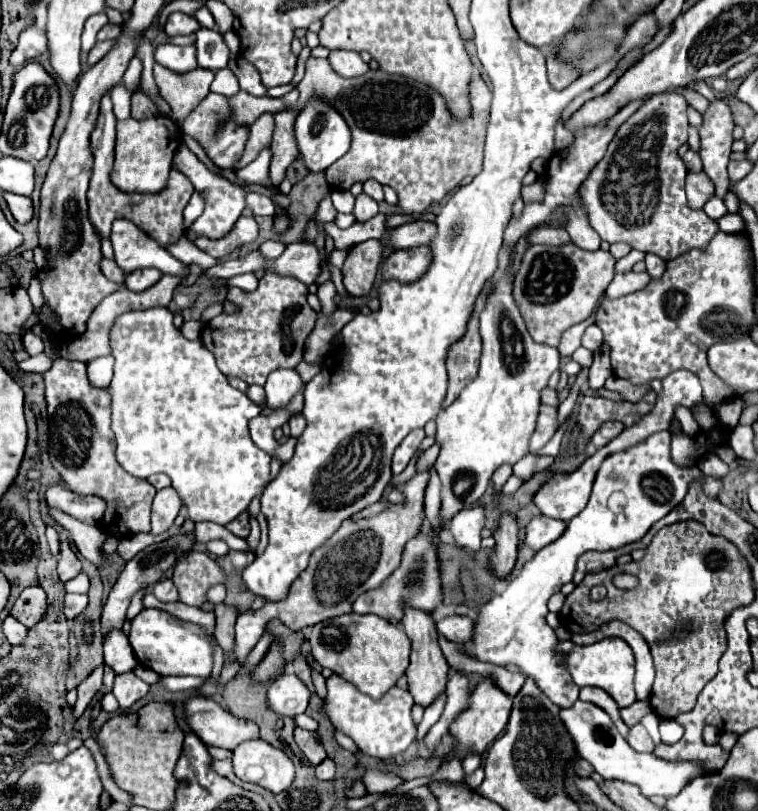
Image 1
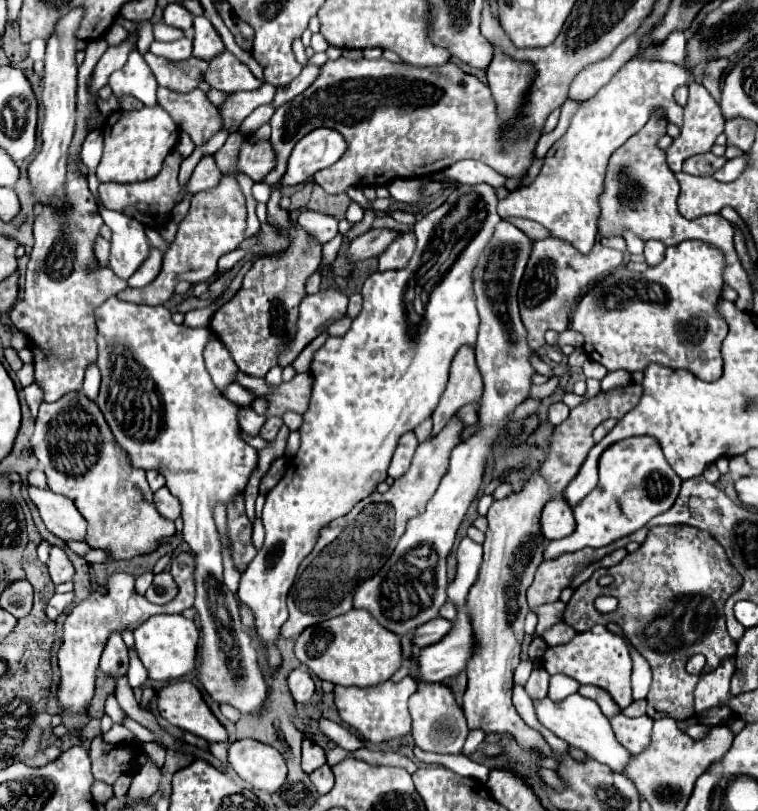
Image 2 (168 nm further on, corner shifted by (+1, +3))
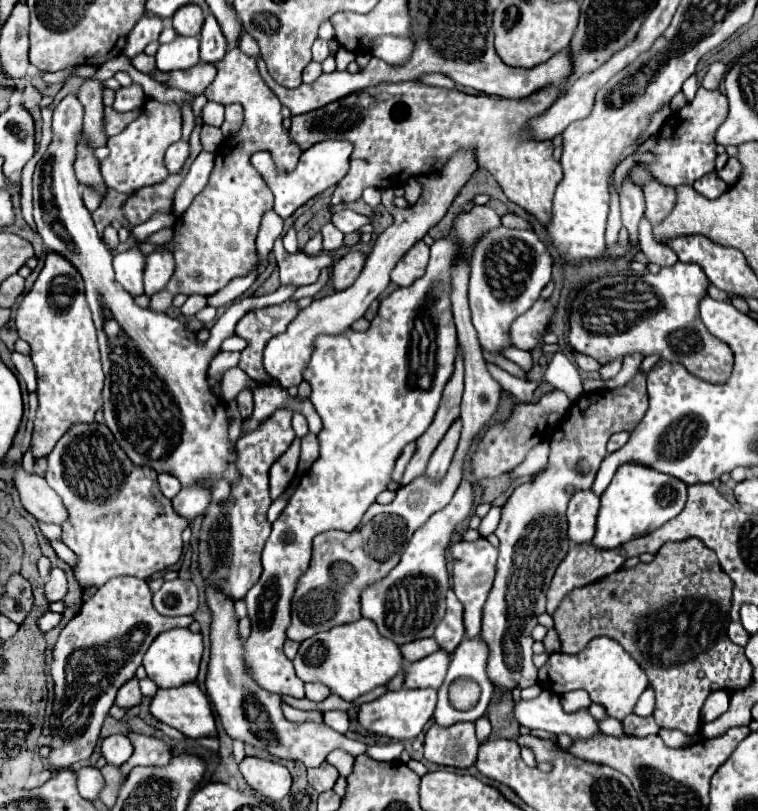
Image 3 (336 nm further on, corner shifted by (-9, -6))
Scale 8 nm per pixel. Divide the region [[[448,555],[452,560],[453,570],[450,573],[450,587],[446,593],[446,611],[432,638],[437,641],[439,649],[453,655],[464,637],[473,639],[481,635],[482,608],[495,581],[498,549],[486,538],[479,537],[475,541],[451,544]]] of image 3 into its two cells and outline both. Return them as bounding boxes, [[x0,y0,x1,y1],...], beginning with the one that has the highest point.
[[449,538,498,639],[432,587,466,655]]

